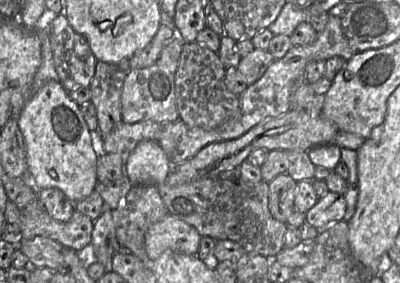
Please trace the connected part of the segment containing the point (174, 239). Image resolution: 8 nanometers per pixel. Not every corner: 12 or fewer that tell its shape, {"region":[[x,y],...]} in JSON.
{"region":[[168,214],[146,232],[149,264],[167,250],[196,255],[202,236]]}

